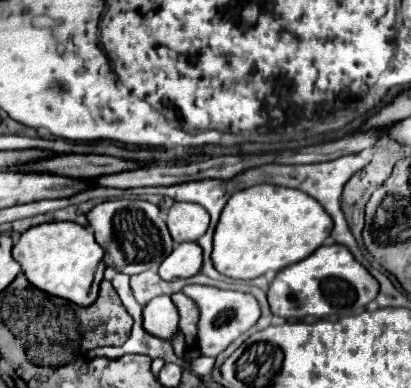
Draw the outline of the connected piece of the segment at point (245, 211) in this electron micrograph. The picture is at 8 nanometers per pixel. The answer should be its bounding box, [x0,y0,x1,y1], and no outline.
[214,186,332,280]

